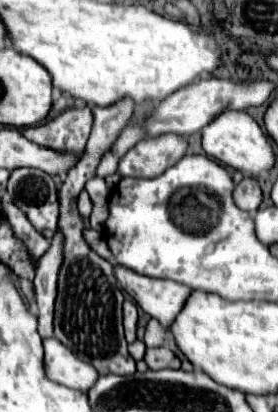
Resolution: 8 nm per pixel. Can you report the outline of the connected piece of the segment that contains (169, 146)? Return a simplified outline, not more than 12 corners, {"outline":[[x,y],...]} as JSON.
{"outline":[[179,134],[135,144],[117,172],[133,178],[163,174],[187,154]]}

